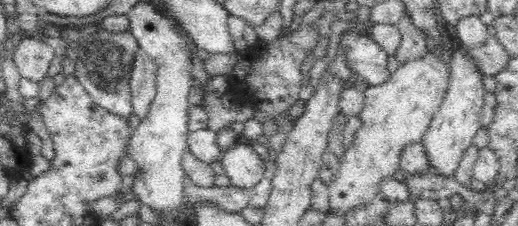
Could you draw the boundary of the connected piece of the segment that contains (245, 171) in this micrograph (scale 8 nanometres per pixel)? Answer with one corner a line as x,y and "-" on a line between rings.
235,143
224,150
220,163
231,183
236,186
251,186
261,180
266,171
266,161
251,145
244,143

